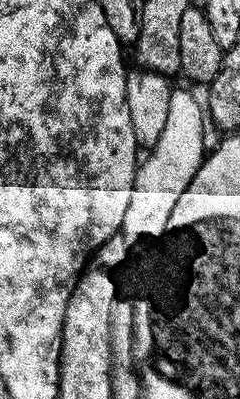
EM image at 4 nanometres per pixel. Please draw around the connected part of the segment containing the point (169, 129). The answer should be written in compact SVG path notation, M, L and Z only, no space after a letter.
M174 88L167 103L167 123L163 123L163 135L159 143L148 150L149 157L137 166L135 183L131 187L131 199L127 203L127 215L123 215L120 236L129 244L130 250L137 251L148 241L156 242L167 232L167 219L179 195L191 183L207 156L205 149L205 125L201 122L203 105L196 101L185 89Z

